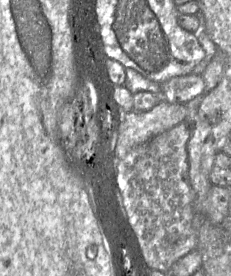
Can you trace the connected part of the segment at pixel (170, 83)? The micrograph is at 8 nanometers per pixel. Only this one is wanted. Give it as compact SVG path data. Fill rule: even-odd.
M202 75L176 76L161 84L161 96L170 103L186 104L205 89Z

